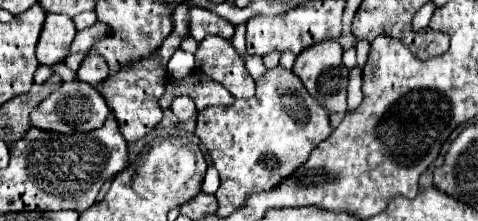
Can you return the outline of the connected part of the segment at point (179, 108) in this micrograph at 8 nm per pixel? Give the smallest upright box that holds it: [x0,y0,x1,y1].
[172,96,196,122]

